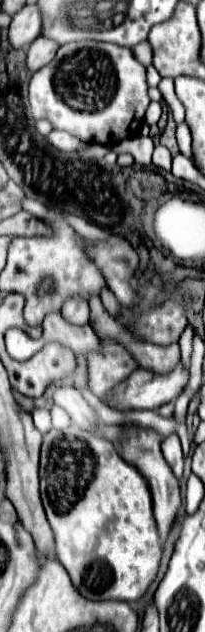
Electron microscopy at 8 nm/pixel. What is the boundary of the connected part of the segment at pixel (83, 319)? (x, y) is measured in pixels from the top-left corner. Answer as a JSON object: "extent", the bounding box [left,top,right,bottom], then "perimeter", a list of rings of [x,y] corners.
{"extent":[61,296,89,324],"perimeter":[[[81,296],[67,298],[61,312],[63,312],[65,320],[71,324],[87,324],[89,322],[89,304]]]}

